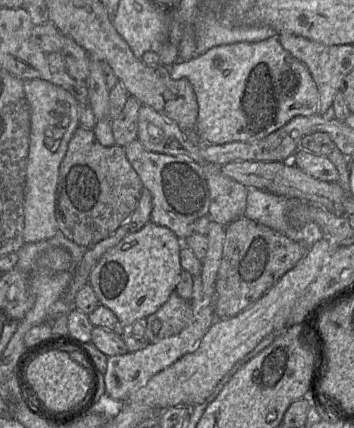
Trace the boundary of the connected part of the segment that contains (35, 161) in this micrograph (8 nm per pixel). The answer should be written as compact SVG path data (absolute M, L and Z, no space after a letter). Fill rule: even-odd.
M39 78L25 80L24 92L30 111L30 137L24 196L23 239L25 243L34 243L53 238L59 230L55 217L59 168L69 142L80 126L80 103L67 90Z

